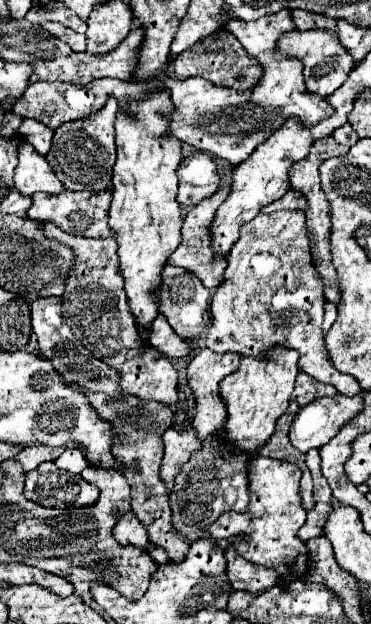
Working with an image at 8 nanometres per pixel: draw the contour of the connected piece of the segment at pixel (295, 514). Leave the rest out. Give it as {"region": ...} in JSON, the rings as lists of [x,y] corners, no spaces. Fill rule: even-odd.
{"region":[[[253,457],[249,463],[251,501],[247,513],[223,513],[211,527],[207,527],[209,537],[213,541],[233,541],[233,547],[247,561],[275,569],[285,583],[301,579],[307,573],[307,547],[297,537],[297,531],[305,523],[305,509],[301,507],[299,497],[299,479],[301,469],[293,463],[269,457]],[[237,537],[243,539],[235,541]]]}

